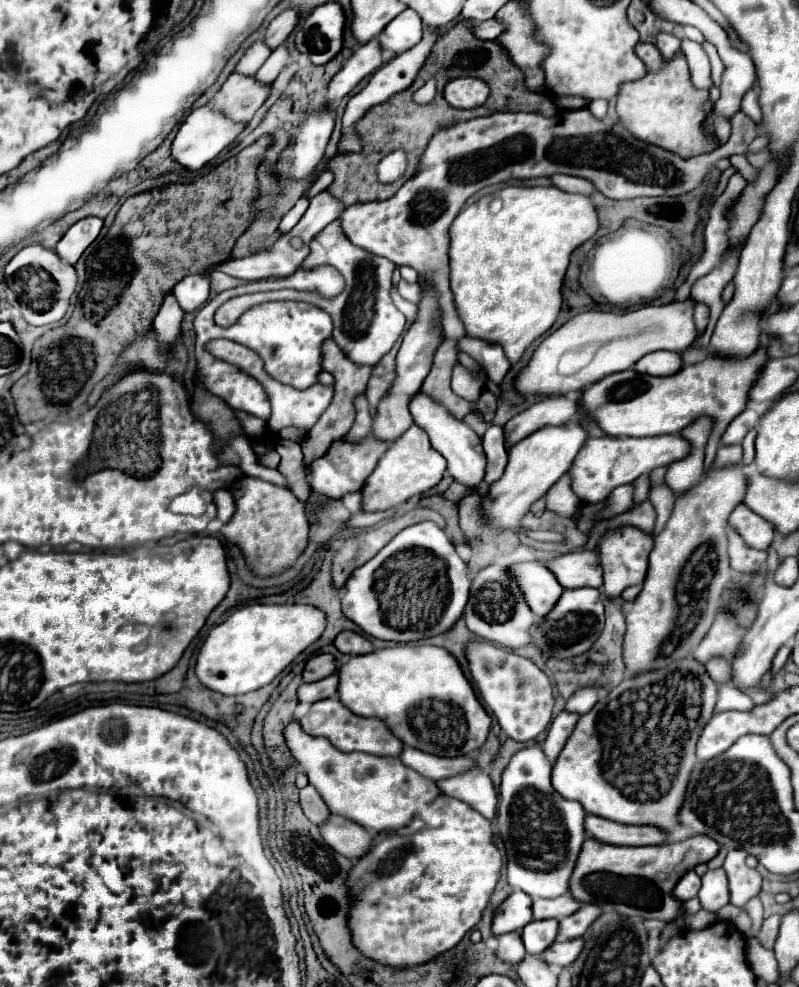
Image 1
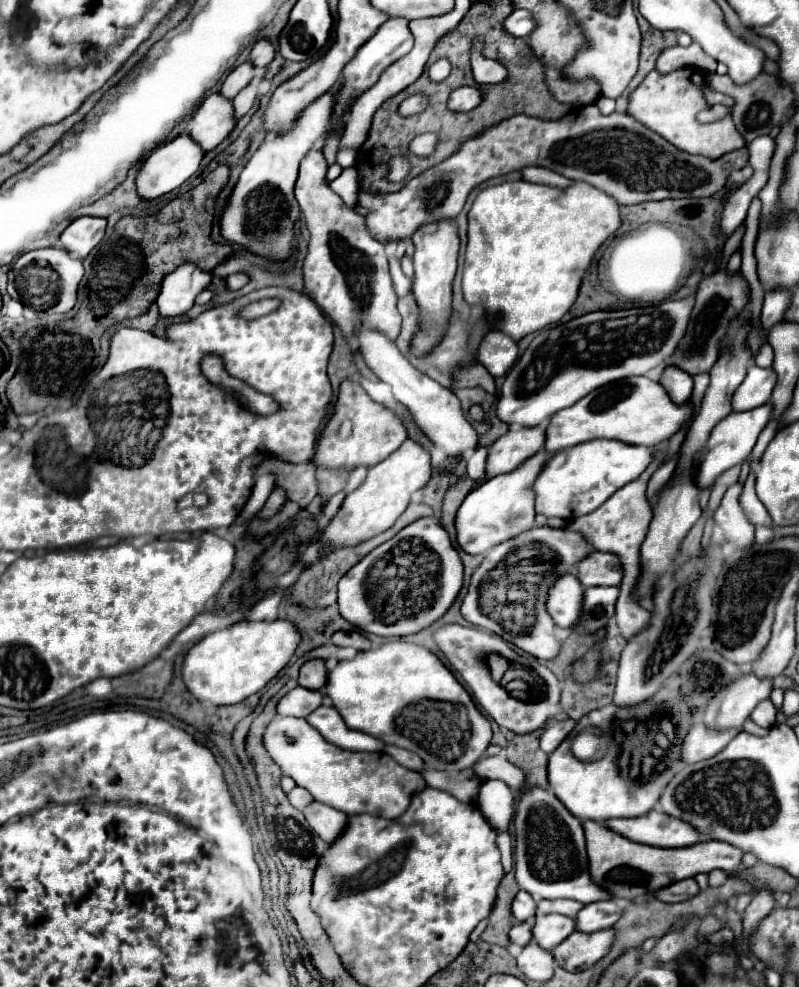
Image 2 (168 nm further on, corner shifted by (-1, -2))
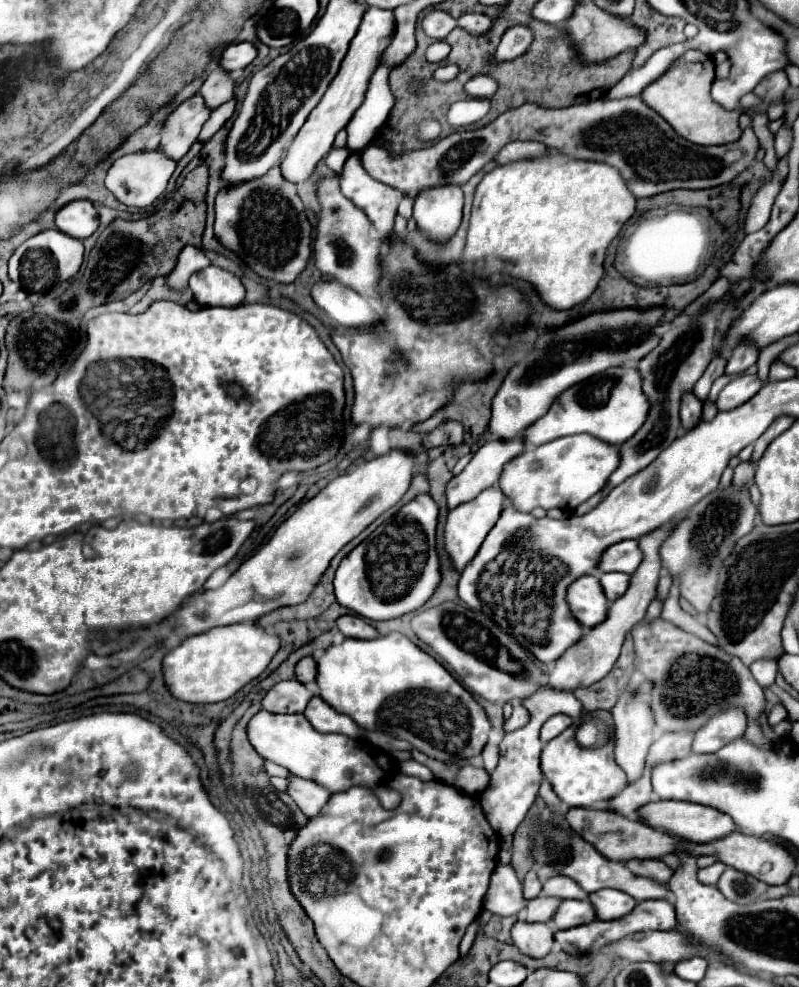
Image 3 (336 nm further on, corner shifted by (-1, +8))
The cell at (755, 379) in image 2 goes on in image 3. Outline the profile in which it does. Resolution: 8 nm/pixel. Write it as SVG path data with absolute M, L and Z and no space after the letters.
M743 373L743 375L737 375L721 393L719 393L719 399L717 399L717 409L733 409L737 407L739 403L745 403L749 401L765 383L757 377L757 375L749 375L749 373Z

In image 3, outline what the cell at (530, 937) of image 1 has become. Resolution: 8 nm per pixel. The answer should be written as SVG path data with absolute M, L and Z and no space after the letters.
M575 899L575 901L561 901L559 909L551 919L551 925L555 931L561 931L561 929L571 929L575 925L583 925L593 919L595 919L595 913L591 909L591 903Z

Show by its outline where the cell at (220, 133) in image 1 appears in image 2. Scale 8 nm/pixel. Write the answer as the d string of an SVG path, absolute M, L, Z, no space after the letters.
M181 135L173 141L163 143L147 159L143 159L143 163L139 163L137 173L135 173L137 195L145 201L153 201L153 199L165 195L165 193L177 189L183 181L187 181L199 169L199 163L201 163L203 155L205 153L199 149L199 145L189 135Z

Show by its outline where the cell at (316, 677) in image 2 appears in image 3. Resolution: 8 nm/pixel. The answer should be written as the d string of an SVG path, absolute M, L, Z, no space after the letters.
M303 657L299 663L297 663L297 669L295 669L295 675L301 683L311 683L315 681L317 677L317 663L313 657Z

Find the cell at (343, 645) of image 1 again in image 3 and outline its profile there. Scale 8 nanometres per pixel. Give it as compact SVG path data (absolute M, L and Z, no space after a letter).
M343 615L337 619L337 629L345 635L345 637L353 637L353 639L375 639L379 633L359 615Z

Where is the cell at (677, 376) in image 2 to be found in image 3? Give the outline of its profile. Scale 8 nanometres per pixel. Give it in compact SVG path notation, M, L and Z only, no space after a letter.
M685 393L681 399L681 423L685 429L691 429L699 415L703 411L703 403L693 395L693 393Z

